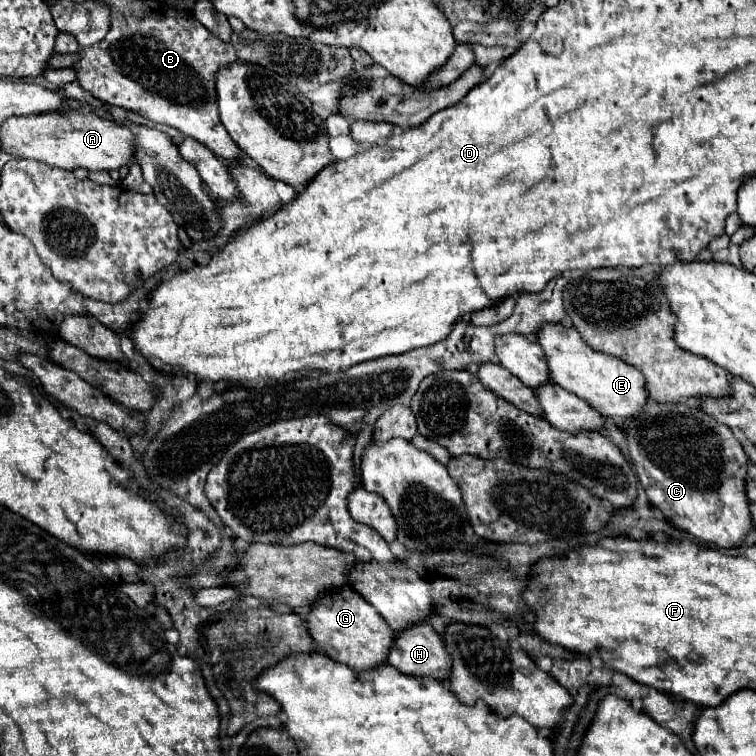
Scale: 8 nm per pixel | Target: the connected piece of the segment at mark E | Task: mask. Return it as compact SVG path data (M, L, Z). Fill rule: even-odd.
M543 325L537 333L539 345L545 349L547 365L551 371L551 381L563 389L575 393L577 397L589 401L595 409L601 409L605 417L637 417L649 403L649 393L645 391L645 377L633 365L621 361L619 357L605 355L589 347L577 329L565 325Z

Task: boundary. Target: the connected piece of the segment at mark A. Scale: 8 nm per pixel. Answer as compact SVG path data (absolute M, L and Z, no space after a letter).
M69 109L61 113L43 113L37 117L11 117L1 127L1 151L69 171L77 167L87 171L111 171L135 161L135 137L127 127L117 125L107 117Z

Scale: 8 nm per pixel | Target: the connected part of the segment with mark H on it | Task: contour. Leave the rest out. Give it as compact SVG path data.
M421 623L397 635L387 663L405 675L447 681L451 673L449 659L441 635L429 623Z

